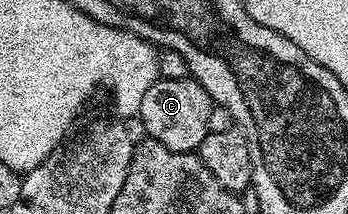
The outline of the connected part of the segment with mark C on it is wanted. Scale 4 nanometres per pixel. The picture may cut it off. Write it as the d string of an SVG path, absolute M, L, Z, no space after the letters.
M163 77L149 82L146 86L146 97L138 118L144 122L144 135L147 138L166 145L166 149L195 152L200 143L208 136L208 122L214 106L213 96L207 86L199 79L165 79Z

